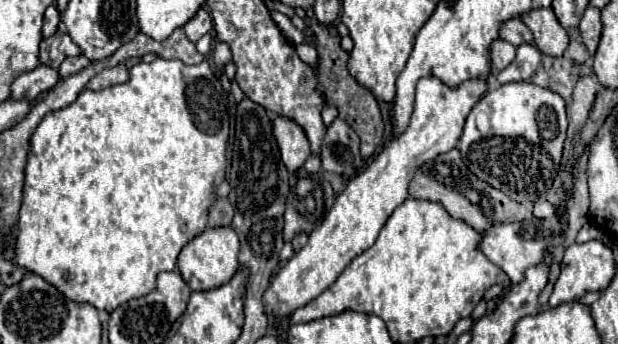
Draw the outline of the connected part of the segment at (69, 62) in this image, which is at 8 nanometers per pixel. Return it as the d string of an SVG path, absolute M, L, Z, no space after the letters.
M81 54L81 56L75 56L75 58L65 58L63 60L63 64L59 66L59 74L63 76L63 78L67 78L67 76L71 76L71 74L77 74L79 70L83 70L85 66L89 66L91 62Z

